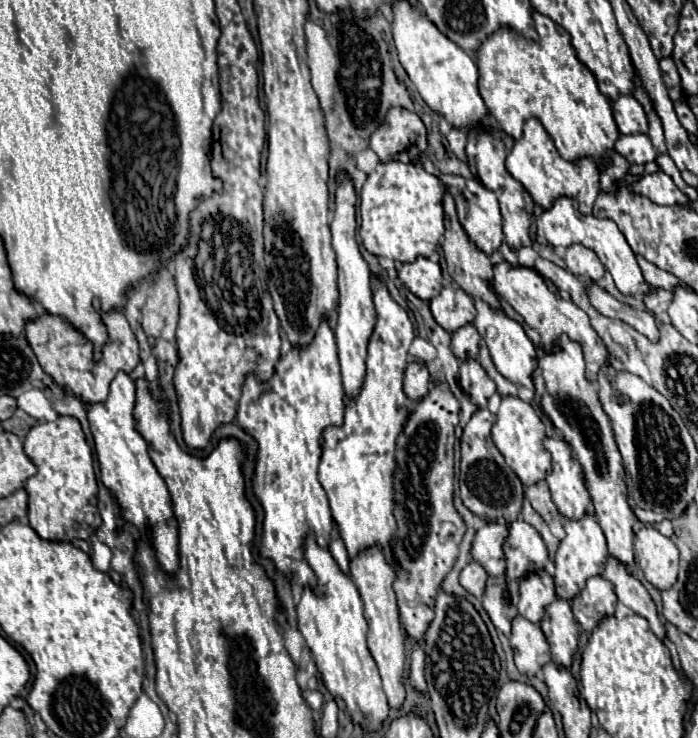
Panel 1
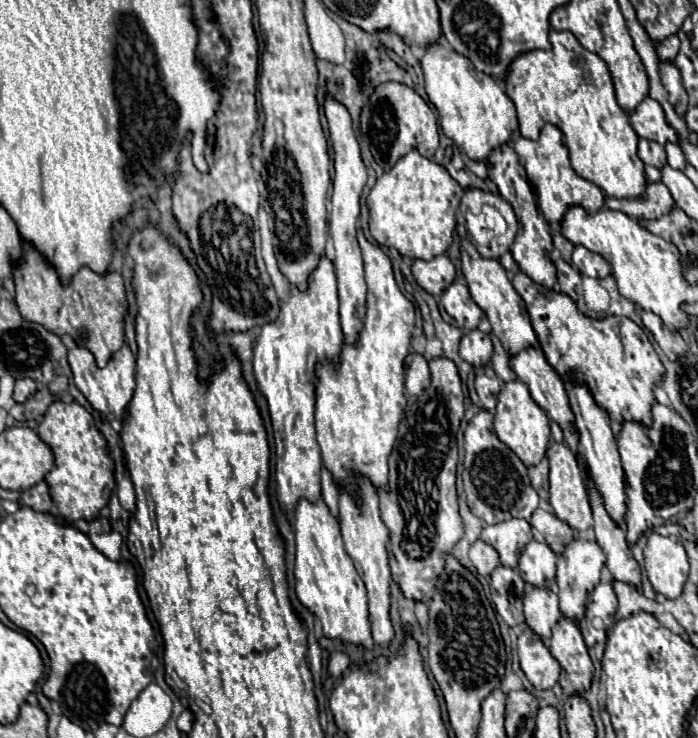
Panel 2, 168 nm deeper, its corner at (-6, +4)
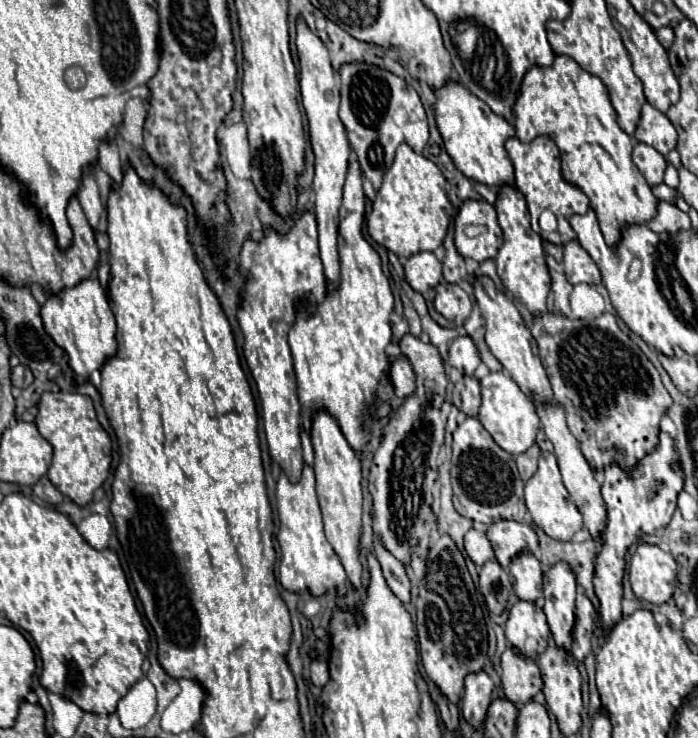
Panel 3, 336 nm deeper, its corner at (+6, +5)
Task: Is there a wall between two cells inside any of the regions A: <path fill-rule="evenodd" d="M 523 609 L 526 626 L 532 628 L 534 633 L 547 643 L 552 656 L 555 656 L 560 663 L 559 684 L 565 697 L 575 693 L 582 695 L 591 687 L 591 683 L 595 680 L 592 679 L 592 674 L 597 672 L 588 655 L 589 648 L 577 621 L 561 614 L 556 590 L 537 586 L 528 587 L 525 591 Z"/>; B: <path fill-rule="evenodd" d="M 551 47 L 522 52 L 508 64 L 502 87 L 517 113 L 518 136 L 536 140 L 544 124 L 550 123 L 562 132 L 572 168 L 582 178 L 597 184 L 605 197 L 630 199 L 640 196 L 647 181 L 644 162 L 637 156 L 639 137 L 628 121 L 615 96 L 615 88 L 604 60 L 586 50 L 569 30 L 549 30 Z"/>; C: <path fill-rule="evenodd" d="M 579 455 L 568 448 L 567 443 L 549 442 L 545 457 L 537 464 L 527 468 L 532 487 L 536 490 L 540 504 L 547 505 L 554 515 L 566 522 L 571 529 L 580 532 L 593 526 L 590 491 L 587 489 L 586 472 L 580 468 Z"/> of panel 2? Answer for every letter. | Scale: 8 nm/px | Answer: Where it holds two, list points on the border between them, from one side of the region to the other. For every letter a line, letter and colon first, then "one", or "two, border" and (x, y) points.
A: two, border (563, 615), (552, 626), (551, 634), (546, 642)
B: one
C: two, border (545, 456), (548, 460), (549, 493), (547, 505)

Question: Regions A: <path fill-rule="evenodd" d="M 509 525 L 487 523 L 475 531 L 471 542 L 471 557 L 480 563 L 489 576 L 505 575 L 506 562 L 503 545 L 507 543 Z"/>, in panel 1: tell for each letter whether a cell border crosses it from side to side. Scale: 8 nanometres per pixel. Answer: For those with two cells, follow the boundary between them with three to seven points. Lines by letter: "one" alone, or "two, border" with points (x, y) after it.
A: one

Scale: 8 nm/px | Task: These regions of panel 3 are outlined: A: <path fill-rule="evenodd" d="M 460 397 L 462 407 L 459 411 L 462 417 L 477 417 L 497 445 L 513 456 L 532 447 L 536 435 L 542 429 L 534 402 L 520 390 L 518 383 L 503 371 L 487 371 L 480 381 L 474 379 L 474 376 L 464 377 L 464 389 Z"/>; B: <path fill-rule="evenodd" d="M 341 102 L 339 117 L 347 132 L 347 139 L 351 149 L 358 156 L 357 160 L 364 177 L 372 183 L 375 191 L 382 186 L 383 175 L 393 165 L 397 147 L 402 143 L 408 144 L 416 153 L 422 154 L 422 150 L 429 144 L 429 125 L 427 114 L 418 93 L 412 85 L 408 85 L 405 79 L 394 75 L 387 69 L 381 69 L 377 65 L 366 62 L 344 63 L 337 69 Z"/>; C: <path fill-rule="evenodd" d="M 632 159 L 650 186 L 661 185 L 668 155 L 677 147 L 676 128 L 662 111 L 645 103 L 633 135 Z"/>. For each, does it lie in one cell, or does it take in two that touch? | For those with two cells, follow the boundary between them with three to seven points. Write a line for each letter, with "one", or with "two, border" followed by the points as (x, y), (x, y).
A: two, border (479, 381), (480, 405), (477, 416)
B: one
C: two, border (634, 141), (641, 141), (653, 146), (664, 156)

